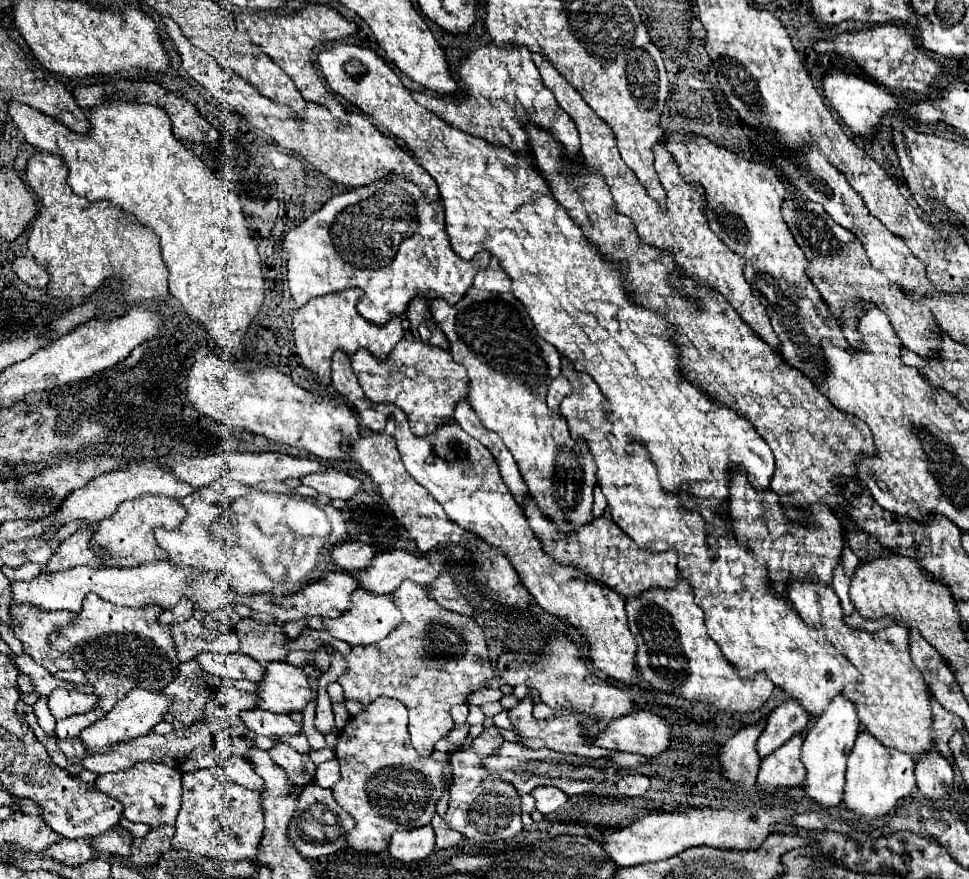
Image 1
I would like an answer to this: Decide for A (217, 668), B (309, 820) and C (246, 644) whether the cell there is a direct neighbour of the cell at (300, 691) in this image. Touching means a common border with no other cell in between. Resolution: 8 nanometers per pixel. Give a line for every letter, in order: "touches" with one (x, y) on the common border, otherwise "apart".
A: touches (262, 675)
B: apart
C: touches (273, 662)

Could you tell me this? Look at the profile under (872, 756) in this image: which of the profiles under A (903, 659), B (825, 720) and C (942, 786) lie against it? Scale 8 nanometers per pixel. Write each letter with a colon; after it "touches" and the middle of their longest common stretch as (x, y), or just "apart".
A: touches (889, 746)
B: touches (845, 767)
C: touches (914, 774)

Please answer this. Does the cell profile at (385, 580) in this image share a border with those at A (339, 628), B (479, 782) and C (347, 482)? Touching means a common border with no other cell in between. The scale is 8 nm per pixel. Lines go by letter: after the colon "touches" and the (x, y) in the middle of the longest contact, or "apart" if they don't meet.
A: touches (373, 592)
B: apart
C: apart

